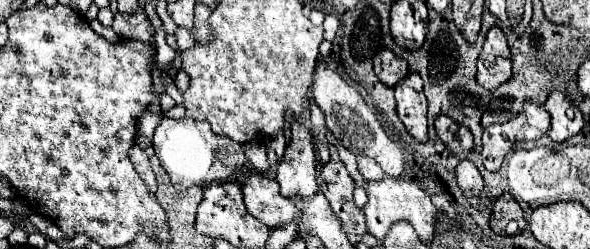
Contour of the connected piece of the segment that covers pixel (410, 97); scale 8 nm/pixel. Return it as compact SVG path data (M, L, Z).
M411 72L401 84L395 88L397 100L397 116L407 128L407 132L417 142L427 142L427 100L423 94L421 76Z

